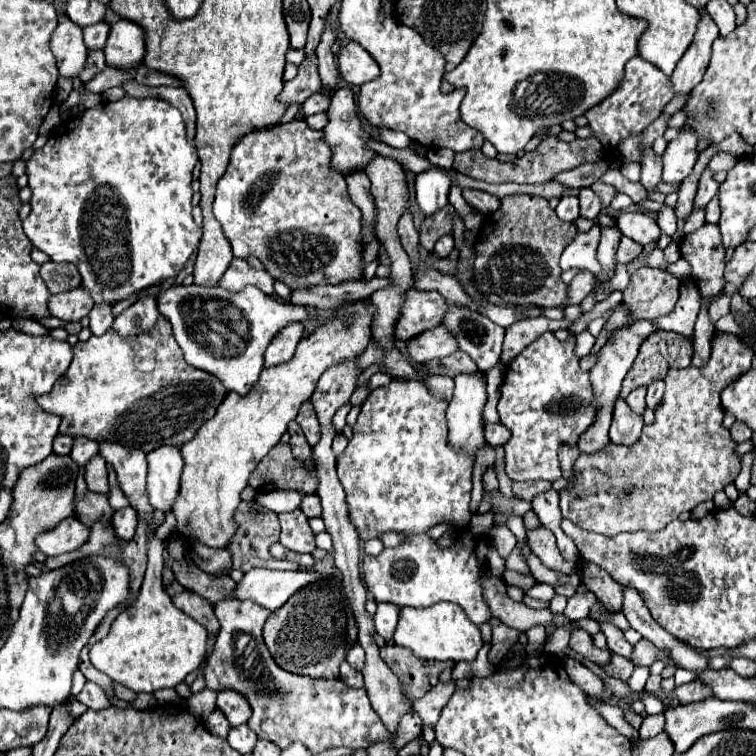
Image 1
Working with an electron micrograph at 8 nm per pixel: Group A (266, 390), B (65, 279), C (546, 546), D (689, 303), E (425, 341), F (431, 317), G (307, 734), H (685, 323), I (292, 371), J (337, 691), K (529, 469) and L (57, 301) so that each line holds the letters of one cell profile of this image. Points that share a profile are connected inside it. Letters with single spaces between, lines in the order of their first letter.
A I
B
C
D H
E
F
G J
K
L

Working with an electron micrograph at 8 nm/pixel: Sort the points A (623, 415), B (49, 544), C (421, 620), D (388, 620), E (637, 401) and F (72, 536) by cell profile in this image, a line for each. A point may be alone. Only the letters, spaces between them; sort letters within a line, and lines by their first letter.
A
B F
C
D
E

